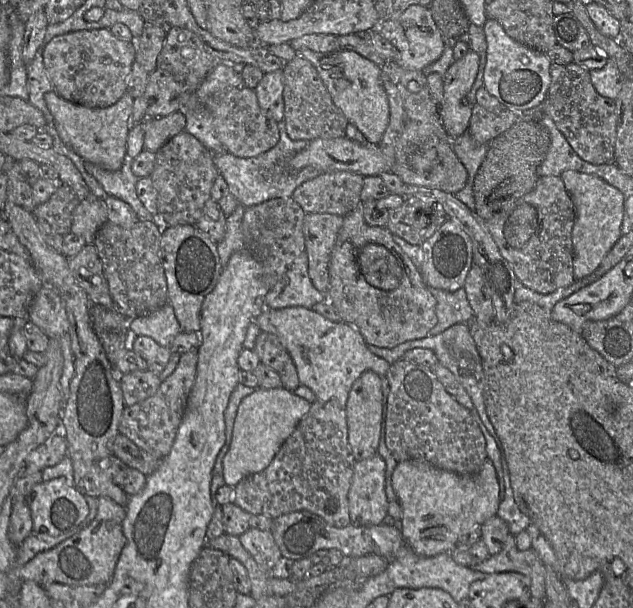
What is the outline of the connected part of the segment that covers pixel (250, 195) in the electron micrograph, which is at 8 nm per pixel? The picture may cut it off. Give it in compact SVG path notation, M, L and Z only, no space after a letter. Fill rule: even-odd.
M283 121L278 123L280 139L271 150L252 158L240 158L228 152L214 155L215 165L220 175L225 179L229 191L238 201L239 205L243 205L246 208L259 205L271 199L291 198L293 191L298 186L323 173L313 167L305 167L299 171L286 169L286 161L304 150L308 146L309 141L292 140L286 132Z

